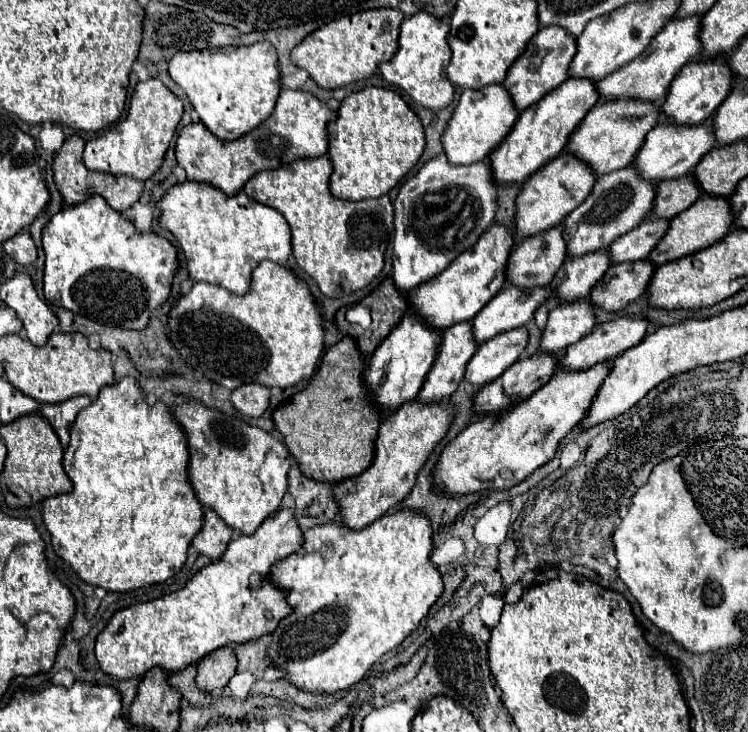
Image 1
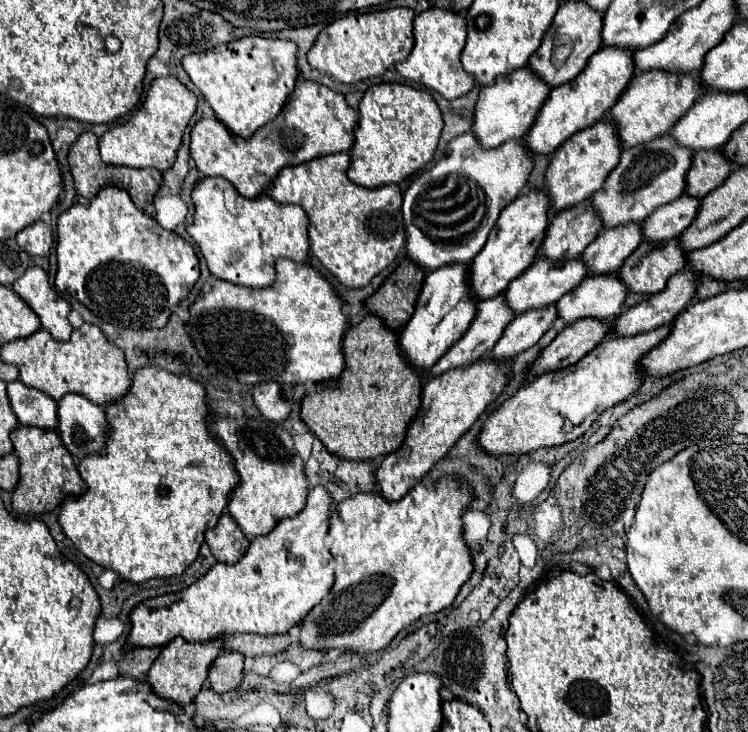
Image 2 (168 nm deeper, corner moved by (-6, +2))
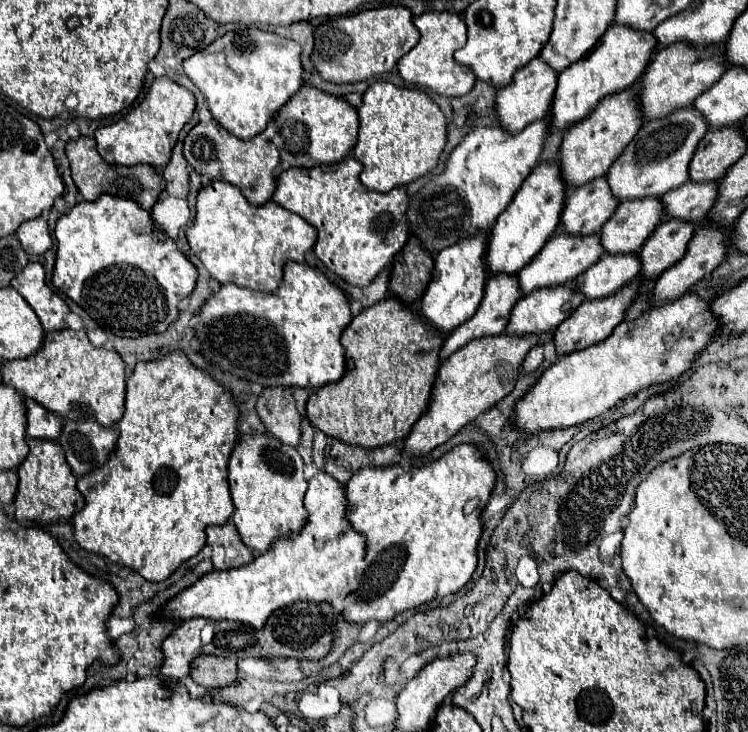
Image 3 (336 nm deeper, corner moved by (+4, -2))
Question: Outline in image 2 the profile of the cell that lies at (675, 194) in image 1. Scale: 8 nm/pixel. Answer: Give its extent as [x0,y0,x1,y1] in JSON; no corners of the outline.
[686,149,732,197]

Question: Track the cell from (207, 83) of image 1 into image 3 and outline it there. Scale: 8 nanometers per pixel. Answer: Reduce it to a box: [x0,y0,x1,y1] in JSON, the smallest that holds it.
[182,27,302,139]

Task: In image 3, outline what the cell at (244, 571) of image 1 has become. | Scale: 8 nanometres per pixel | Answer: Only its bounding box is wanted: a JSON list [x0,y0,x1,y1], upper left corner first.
[154,473,364,629]

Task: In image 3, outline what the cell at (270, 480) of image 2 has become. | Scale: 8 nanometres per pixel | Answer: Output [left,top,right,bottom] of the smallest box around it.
[228,433,308,553]

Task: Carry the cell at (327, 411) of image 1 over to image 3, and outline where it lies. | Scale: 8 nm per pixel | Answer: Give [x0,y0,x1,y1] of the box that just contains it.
[306,299,444,447]

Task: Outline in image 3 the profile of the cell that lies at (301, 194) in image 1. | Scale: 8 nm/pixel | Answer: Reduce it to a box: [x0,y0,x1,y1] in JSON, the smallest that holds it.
[272,157,408,287]

